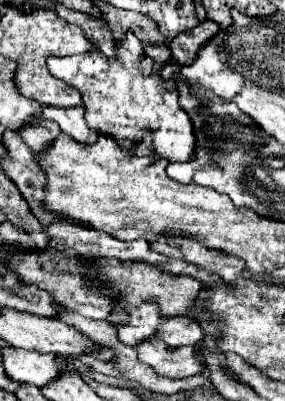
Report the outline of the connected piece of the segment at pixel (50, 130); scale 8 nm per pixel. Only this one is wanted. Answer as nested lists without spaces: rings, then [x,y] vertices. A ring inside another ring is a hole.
[[[41,117],[41,123],[33,123],[33,127],[25,127],[25,131],[19,131],[19,135],[33,151],[41,151],[47,143],[51,143],[59,135],[59,127],[57,123]]]

